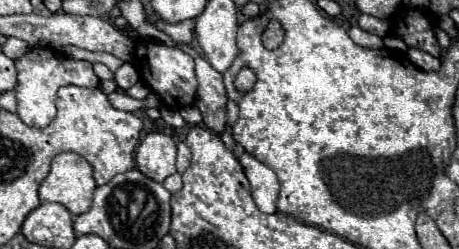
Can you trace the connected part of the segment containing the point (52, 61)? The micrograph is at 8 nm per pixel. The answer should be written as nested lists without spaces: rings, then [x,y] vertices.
[[[32,48],[28,54],[16,60],[18,70],[18,86],[16,86],[16,100],[18,100],[18,116],[24,124],[46,128],[54,116],[56,116],[56,92],[60,86],[86,86],[94,88],[100,84],[98,76],[92,70],[90,62],[72,60],[66,56],[60,56],[58,52],[50,48]]]

